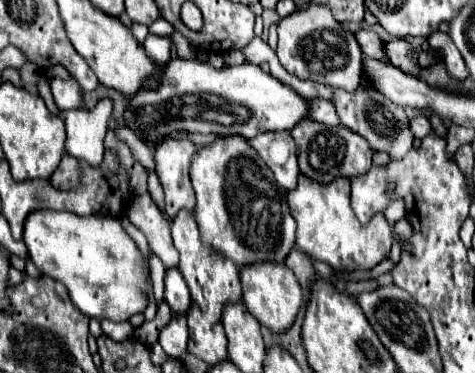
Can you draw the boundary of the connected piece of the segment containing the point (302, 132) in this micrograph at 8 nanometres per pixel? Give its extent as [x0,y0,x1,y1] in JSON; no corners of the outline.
[291,118,373,182]

